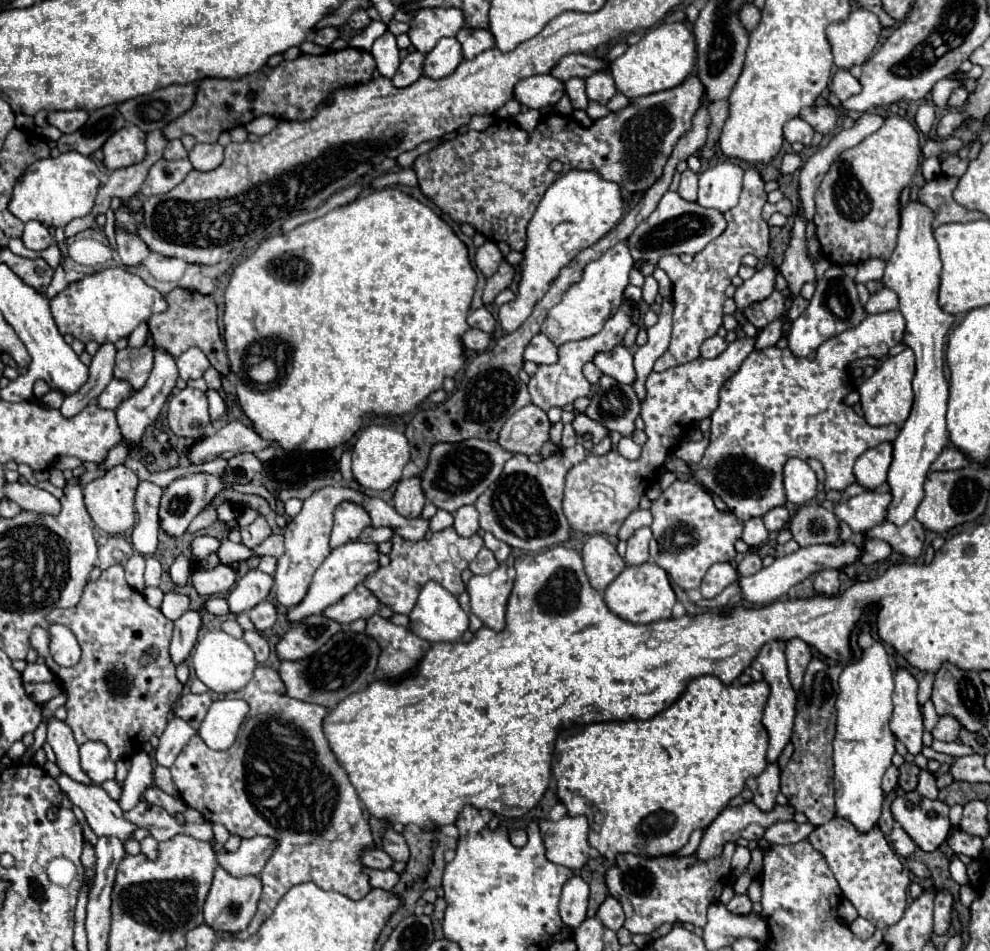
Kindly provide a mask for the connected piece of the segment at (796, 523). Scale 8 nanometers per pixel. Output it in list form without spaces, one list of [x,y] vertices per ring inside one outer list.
[[[818,502],[800,506],[796,516],[788,524],[792,538],[804,548],[812,544],[836,544],[840,536],[840,522],[834,512],[826,510]]]

